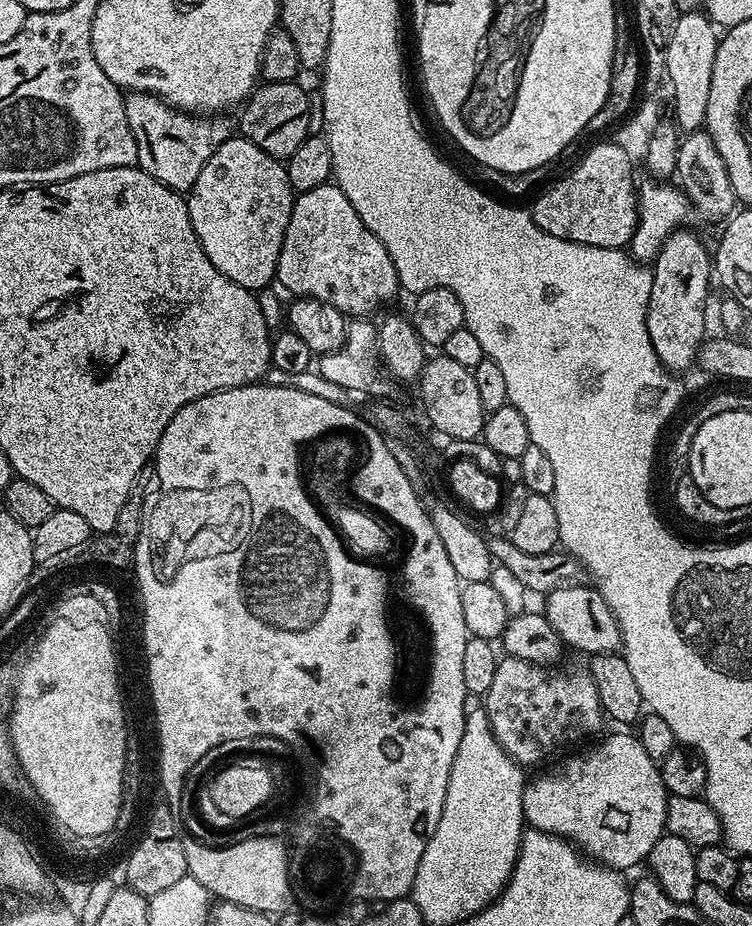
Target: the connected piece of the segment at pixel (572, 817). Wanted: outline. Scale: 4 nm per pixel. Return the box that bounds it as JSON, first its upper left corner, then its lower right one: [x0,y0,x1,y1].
[522,730,669,870]

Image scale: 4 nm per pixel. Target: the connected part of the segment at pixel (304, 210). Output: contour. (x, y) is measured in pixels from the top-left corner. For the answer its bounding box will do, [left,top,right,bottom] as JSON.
[276,182,401,317]

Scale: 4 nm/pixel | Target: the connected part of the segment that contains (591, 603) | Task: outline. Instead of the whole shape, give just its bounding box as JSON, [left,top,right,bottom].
[542,583,621,657]

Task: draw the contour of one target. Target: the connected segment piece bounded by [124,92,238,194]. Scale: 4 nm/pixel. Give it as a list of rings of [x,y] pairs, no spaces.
[[[128,92],[124,105],[130,134],[134,134],[134,142],[138,146],[136,164],[158,182],[181,194],[191,192],[210,154],[214,154],[222,142],[233,139],[238,128],[237,121],[227,120],[227,115],[181,112],[148,92]]]

